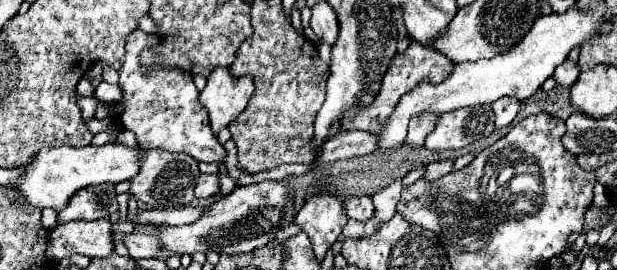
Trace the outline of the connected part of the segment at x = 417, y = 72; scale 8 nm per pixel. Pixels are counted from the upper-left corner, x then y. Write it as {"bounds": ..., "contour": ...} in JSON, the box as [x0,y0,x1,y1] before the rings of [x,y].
{"bounds":[342,42,454,132],"contour":[[[412,42],[408,46],[406,52],[396,52],[396,56],[392,58],[392,64],[382,80],[382,88],[374,100],[374,104],[370,108],[352,108],[350,112],[346,112],[346,120],[342,120],[342,130],[368,130],[368,132],[380,132],[386,126],[388,116],[394,112],[396,104],[400,102],[400,98],[404,94],[408,94],[410,90],[414,90],[420,82],[430,82],[430,84],[440,84],[444,82],[454,70],[454,62],[446,56],[440,56],[434,50],[424,50],[418,42]]]}

